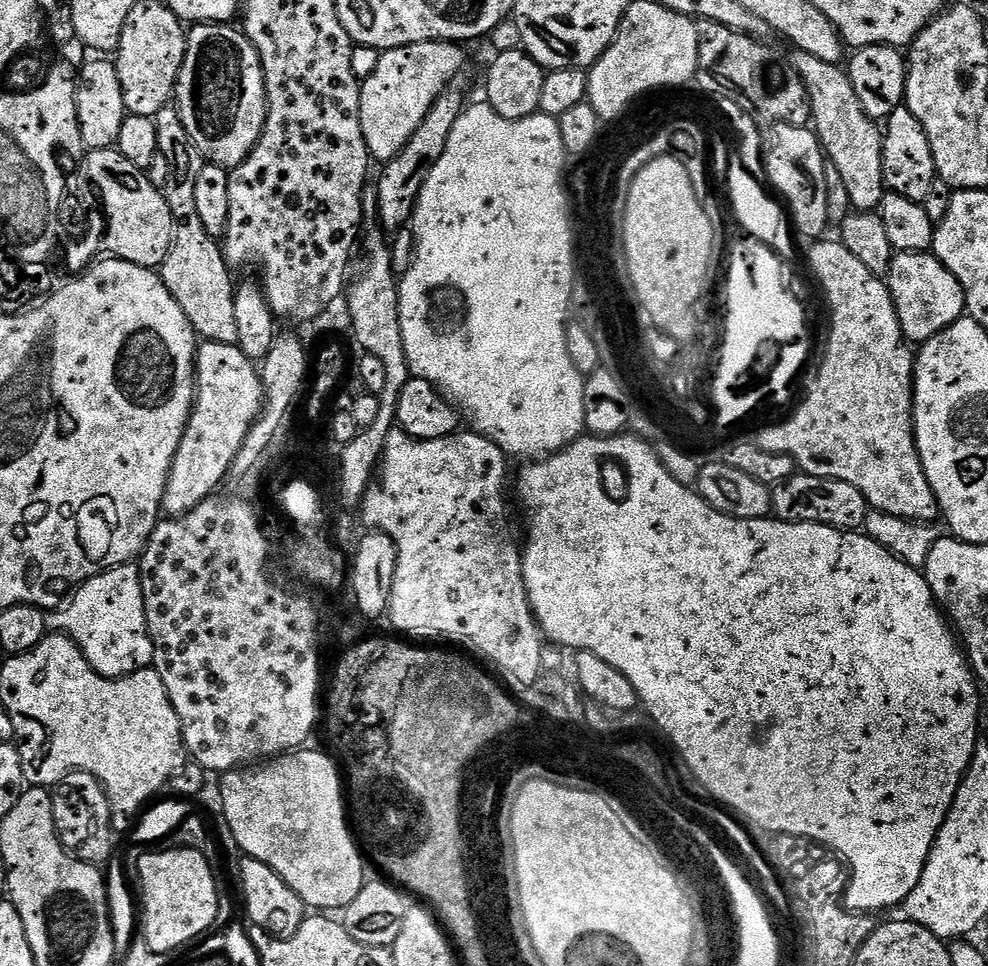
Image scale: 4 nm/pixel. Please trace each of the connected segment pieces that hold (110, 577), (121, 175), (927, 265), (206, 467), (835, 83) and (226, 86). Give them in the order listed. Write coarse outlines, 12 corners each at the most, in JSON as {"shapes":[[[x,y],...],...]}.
{"shapes":[[[135,563],[47,613],[107,680],[153,667]],[[115,147],[83,175],[102,199],[104,252],[159,269],[176,219],[163,191]],[[931,251],[896,252],[886,283],[909,345],[965,315]],[[235,344],[196,349],[196,403],[163,511],[217,491],[264,406]],[[793,53],[853,209],[879,209],[884,138],[840,64]],[[194,24],[174,93],[205,161],[236,169],[270,94],[239,27]]]}

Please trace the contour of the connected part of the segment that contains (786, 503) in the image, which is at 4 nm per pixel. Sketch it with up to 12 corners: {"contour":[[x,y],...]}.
{"contour":[[797,474],[771,485],[772,516],[786,524],[863,529],[862,490]]}

